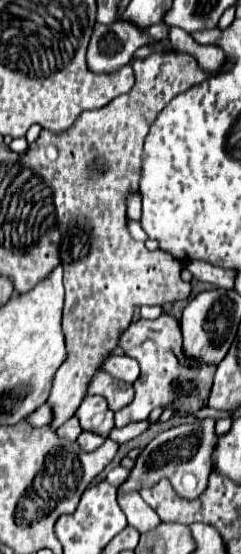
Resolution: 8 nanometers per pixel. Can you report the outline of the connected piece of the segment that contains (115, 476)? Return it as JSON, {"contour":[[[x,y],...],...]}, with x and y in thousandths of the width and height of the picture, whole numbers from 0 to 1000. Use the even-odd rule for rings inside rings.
{"contour":[[[494,841],[494,845],[469,845],[469,848],[444,856],[444,870],[469,874],[469,877],[485,877],[485,881],[494,881],[527,863],[535,863],[535,848],[527,848],[527,845],[502,845],[502,841]]]}

